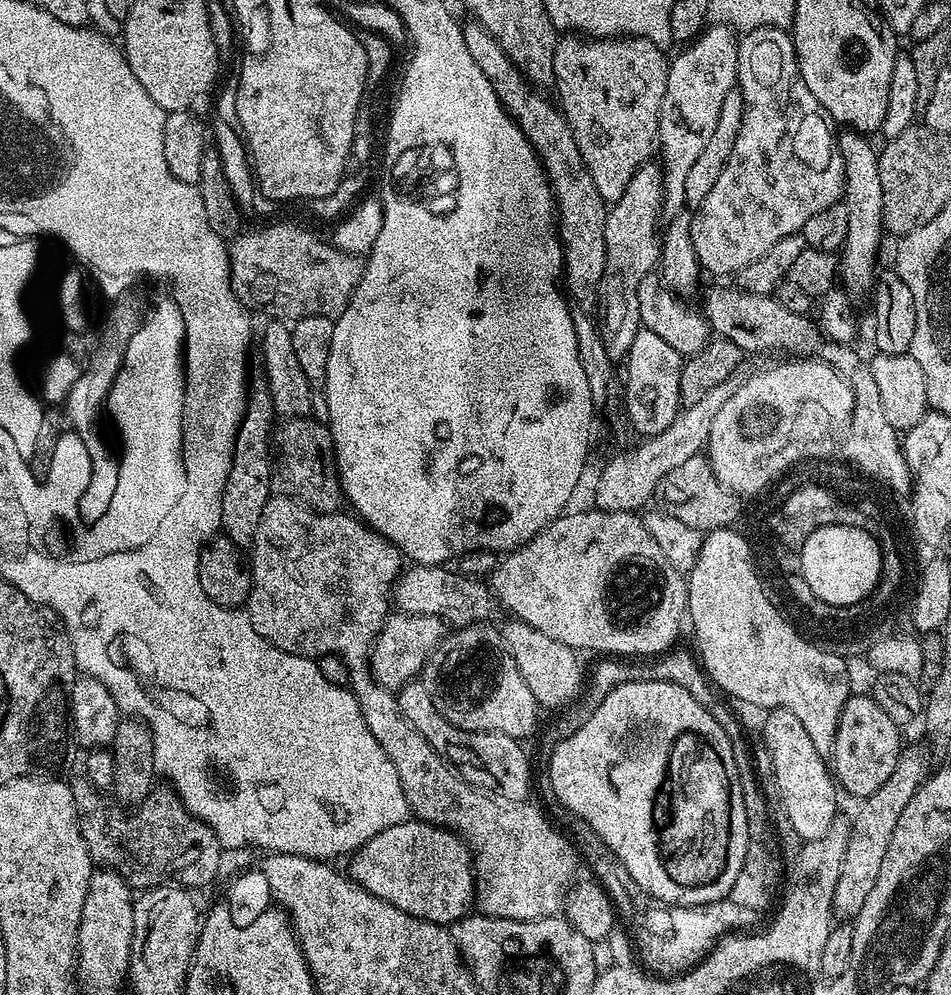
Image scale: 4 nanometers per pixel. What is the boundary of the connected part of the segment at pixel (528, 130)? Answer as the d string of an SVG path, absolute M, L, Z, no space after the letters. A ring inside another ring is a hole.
M478 22L471 23L465 23L462 28L470 58L478 62L478 70L486 74L486 82L490 82L498 102L508 111L509 118L518 126L518 130L522 130L548 175L554 212L558 217L558 235L560 244L564 247L562 276L565 281L568 279L567 293L577 311L593 315L602 274L606 270L606 218L609 205L602 198L602 194L598 194L598 186L594 186L594 178L590 178L586 162L582 162L578 142L574 142L574 134L563 112L553 101L551 104L542 93L535 92L528 85L529 77L483 26Z

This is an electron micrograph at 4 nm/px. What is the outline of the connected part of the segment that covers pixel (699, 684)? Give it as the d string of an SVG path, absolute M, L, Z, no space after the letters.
M669 650L655 658L601 659L604 661L593 672L591 669L590 679L580 695L551 717L551 720L556 723L556 728L552 728L552 732L574 734L574 730L586 726L586 722L590 722L590 714L594 714L594 710L598 710L598 706L602 706L602 698L606 698L606 694L610 694L610 690L614 690L626 682L638 682L639 680L674 682L690 694L694 694L694 698L698 698L698 702L702 702L702 706L706 706L706 710L710 710L710 714L714 714L715 719L720 716L717 722L726 730L726 738L730 738L730 750L734 750L734 762L738 762L738 778L742 782L742 802L746 802L746 818L748 819L746 862L742 862L742 870L738 870L738 878L734 878L734 884L740 884L740 904L748 904L748 908L771 909L777 903L778 893L781 891L780 875L784 872L784 864L780 861L782 844L772 844L772 837L778 832L772 826L772 816L768 813L768 800L764 797L763 790L756 785L756 772L752 769L751 758L747 756L748 744L744 741L744 732L740 729L739 722L732 717L731 710L719 700L721 697L714 691L699 659L693 653L691 656L688 652L676 651Z

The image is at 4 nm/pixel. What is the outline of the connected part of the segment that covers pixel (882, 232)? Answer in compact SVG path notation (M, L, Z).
M844 130L841 133L841 136L838 136L838 151L844 185L842 202L846 206L846 214L850 214L850 223L846 229L846 242L838 253L839 279L845 284L843 287L849 293L864 291L867 293L875 285L878 275L876 255L880 252L880 239L886 236L882 178L878 174L880 158L877 149L875 147L872 149L872 144L868 141L871 139L865 133L851 130Z

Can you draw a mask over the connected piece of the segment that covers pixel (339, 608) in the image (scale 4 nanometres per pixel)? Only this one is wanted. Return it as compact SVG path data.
M269 495L266 506L262 506L262 518L258 518L258 530L250 549L252 589L246 611L254 630L258 630L266 642L290 654L313 658L337 656L346 662L350 690L356 695L366 726L370 726L370 734L378 738L378 746L386 750L390 762L394 762L394 770L398 770L409 813L417 820L456 833L467 844L468 851L475 854L474 904L483 915L503 920L541 920L557 915L564 907L568 889L578 876L578 853L571 839L529 802L493 796L463 780L460 773L437 754L434 746L430 746L430 742L410 726L400 709L397 693L382 687L373 678L369 660L372 644L390 615L388 604L390 608L394 585L402 571L402 553L363 520L352 514L344 515L343 511L312 512L289 496Z

